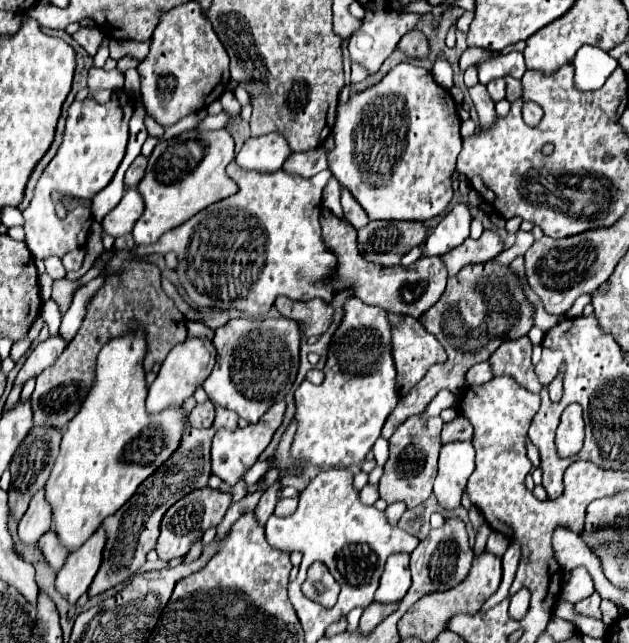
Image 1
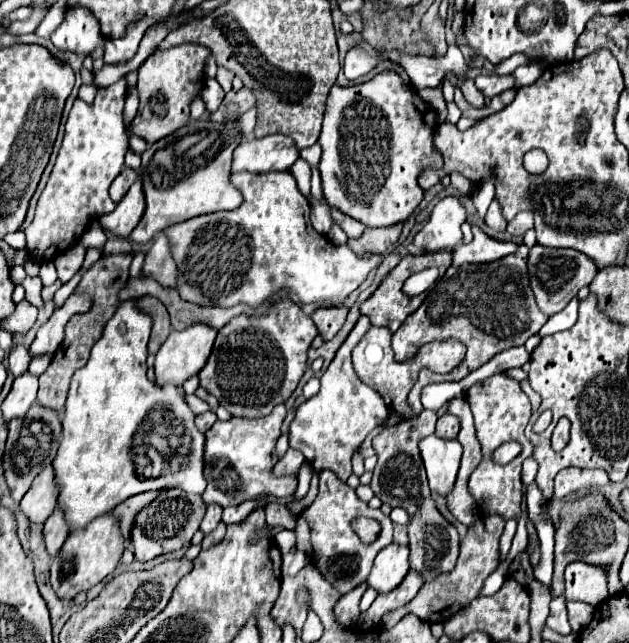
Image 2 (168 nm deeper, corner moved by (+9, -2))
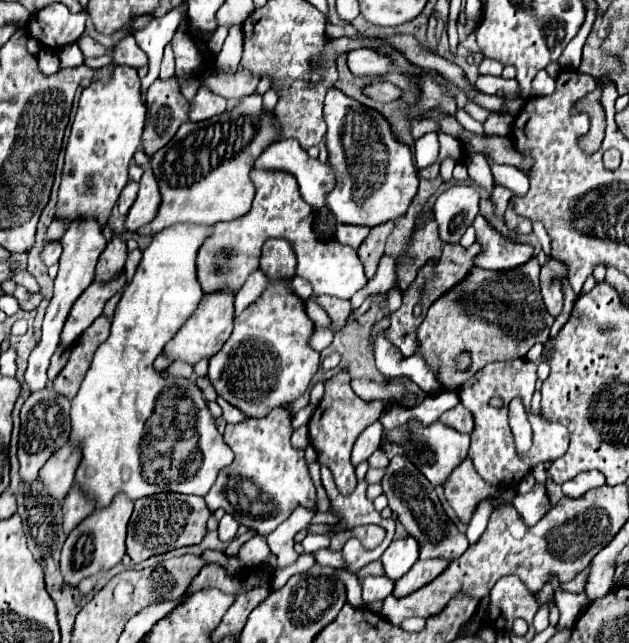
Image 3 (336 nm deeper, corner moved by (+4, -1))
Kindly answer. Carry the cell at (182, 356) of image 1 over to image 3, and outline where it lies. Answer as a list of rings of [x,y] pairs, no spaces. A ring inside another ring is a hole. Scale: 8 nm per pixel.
[[[206,294],[200,310],[176,332],[176,336],[164,346],[162,356],[172,362],[182,360],[188,364],[196,364],[204,358],[212,358],[222,344],[228,340],[234,322],[234,296],[232,294]]]

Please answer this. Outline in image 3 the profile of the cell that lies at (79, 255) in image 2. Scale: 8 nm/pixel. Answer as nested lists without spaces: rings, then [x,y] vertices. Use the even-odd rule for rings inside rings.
[[[84,218],[84,220],[76,220],[68,230],[66,234],[62,236],[62,246],[64,246],[64,252],[60,256],[60,270],[58,270],[58,276],[54,280],[54,296],[48,304],[48,310],[46,310],[46,316],[44,316],[44,324],[42,324],[42,340],[40,344],[34,348],[34,352],[30,354],[28,358],[28,368],[26,368],[26,374],[24,374],[24,380],[30,388],[30,392],[38,392],[46,386],[46,370],[50,366],[50,358],[52,354],[56,352],[58,348],[58,340],[60,340],[60,330],[62,330],[62,324],[74,304],[74,300],[92,284],[94,280],[94,266],[96,266],[96,260],[98,260],[98,254],[104,252],[104,246],[106,246],[106,240],[102,236],[102,228],[98,226],[98,222],[94,218]]]

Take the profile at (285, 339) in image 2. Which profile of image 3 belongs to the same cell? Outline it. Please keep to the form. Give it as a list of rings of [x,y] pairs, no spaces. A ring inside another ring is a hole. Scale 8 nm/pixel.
[[[268,240],[264,244],[260,268],[274,280],[274,284],[270,284],[254,304],[250,304],[240,316],[234,318],[234,330],[232,330],[230,338],[226,340],[222,350],[210,358],[208,378],[210,378],[212,386],[216,388],[218,396],[222,396],[232,406],[240,408],[250,418],[264,418],[270,410],[274,410],[282,404],[290,404],[296,398],[300,398],[306,392],[312,376],[318,370],[320,354],[310,346],[310,338],[314,334],[314,324],[306,314],[304,302],[290,290],[290,286],[286,282],[280,282],[284,278],[294,276],[294,266],[296,266],[296,258],[294,258],[288,242]]]

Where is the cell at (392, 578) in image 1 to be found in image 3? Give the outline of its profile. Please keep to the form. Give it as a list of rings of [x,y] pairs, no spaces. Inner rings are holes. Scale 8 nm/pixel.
[[[412,536],[394,540],[380,558],[384,572],[390,580],[400,580],[416,560],[418,560],[418,542]]]

